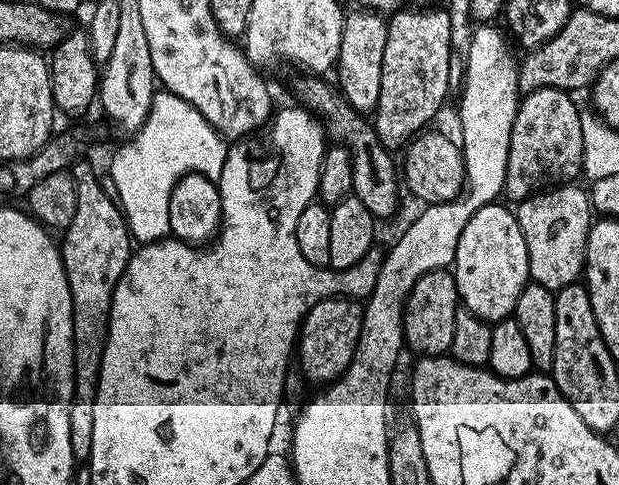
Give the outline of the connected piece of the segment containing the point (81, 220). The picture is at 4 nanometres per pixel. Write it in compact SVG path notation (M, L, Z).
M78 163L73 166L74 180L78 182L76 191L76 215L64 231L66 238L61 238L62 262L68 275L68 287L72 291L72 315L74 316L74 401L70 405L70 438L75 462L89 462L92 451L92 415L94 414L94 390L98 387L98 372L102 366L102 356L106 346L106 336L110 326L112 299L118 286L118 280L124 275L130 262L132 238L126 218L115 198L108 192L107 186L94 178L88 166Z

